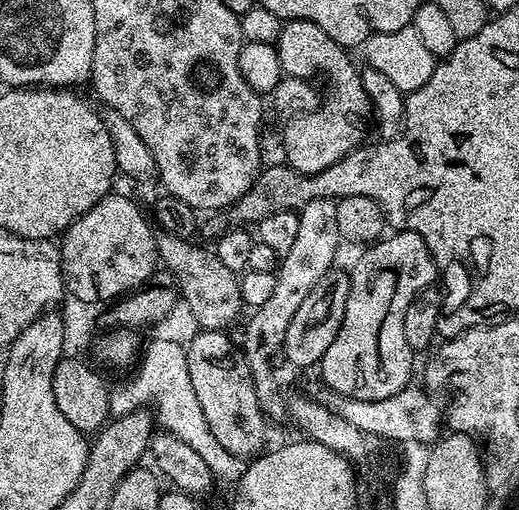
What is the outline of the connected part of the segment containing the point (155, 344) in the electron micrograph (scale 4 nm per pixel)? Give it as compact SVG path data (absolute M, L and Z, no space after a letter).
M153 337L150 344L143 347L134 374L114 386L110 392L109 408L111 417L122 417L128 412L152 407L157 425L167 433L180 437L184 444L191 445L201 457L208 470L221 483L237 483L247 468L247 461L233 456L221 446L208 427L201 411L200 400L193 391L192 378L188 373L186 347L178 342L160 340Z

